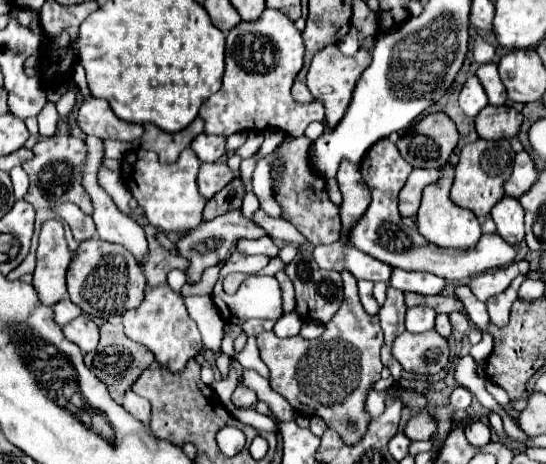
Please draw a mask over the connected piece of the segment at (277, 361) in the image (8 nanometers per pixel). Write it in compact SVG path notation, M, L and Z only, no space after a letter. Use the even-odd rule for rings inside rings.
M342 273L344 279L344 303L336 317L326 325L318 339L306 341L302 337L280 339L272 331L256 337L260 357L270 369L270 385L284 395L288 403L306 417L318 415L328 427L336 429L344 441L360 439L368 427L368 413L364 413L364 397L372 385L380 379L380 347L382 333L378 317L368 317L358 299L356 279L350 273ZM372 375L372 377L370 377ZM342 421L356 421L356 427L344 427Z

